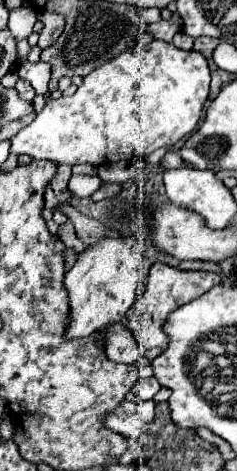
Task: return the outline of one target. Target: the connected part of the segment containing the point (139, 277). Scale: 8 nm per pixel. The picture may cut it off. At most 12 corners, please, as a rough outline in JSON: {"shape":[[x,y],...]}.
{"shape":[[138,237],[100,239],[64,277],[66,339],[124,319],[147,282]]}

